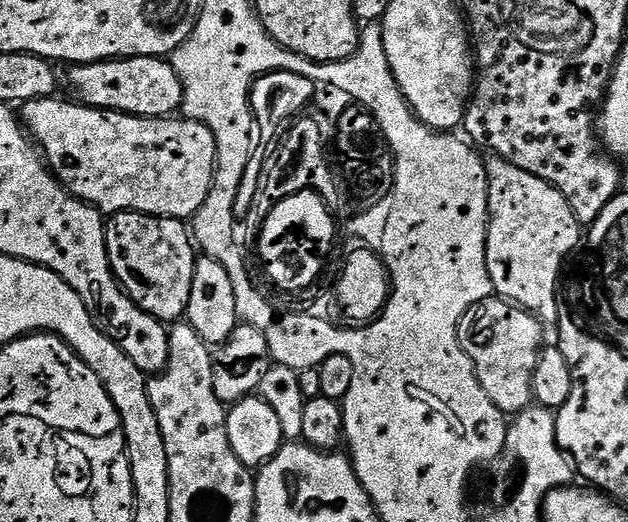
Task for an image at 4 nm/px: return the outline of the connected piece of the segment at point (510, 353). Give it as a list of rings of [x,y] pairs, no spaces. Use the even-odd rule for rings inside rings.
[[[497,294],[476,302],[458,324],[458,335],[462,340],[457,347],[468,354],[474,363],[476,378],[480,386],[484,386],[484,394],[496,402],[501,412],[517,414],[531,407],[534,367],[544,347],[542,332],[544,325],[531,312],[525,312]]]

